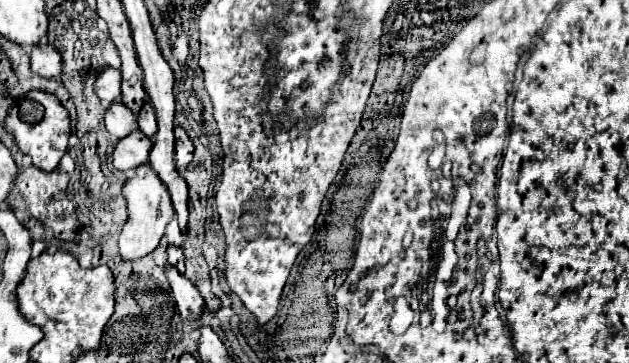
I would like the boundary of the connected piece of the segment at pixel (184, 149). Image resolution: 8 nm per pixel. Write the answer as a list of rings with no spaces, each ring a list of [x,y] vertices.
[[[176,126],[174,128],[174,136],[176,136],[176,144],[174,144],[174,158],[176,158],[176,166],[186,166],[192,160],[192,140],[188,138],[188,134],[184,132],[184,128]]]

